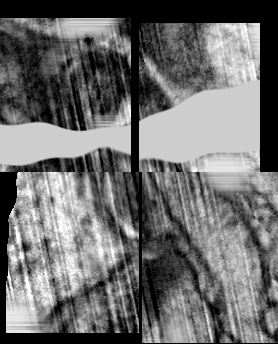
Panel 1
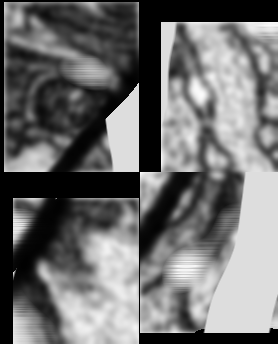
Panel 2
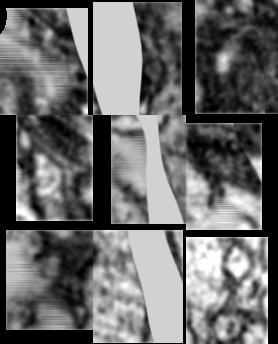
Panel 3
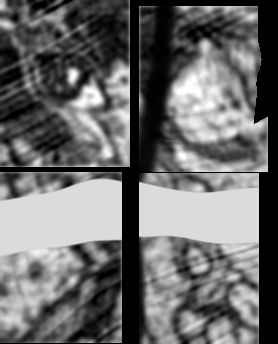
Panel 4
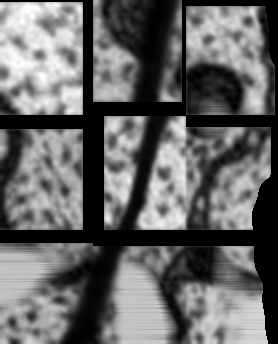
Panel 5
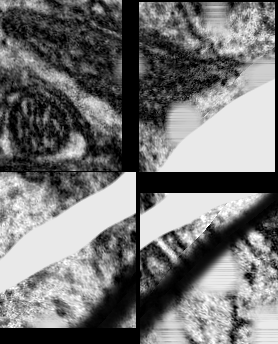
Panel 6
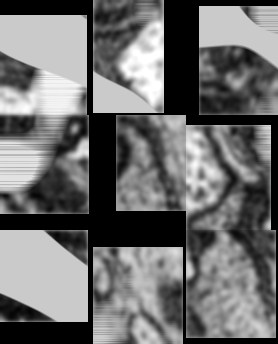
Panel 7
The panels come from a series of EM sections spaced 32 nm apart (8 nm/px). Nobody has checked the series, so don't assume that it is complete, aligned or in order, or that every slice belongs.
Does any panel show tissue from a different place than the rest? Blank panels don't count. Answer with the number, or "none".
5

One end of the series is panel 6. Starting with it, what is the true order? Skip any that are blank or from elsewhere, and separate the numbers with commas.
6, 2, 1, 7, 4, 3

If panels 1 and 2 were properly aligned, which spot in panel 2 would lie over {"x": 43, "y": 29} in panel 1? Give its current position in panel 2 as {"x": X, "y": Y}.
{"x": 15, "y": 38}

